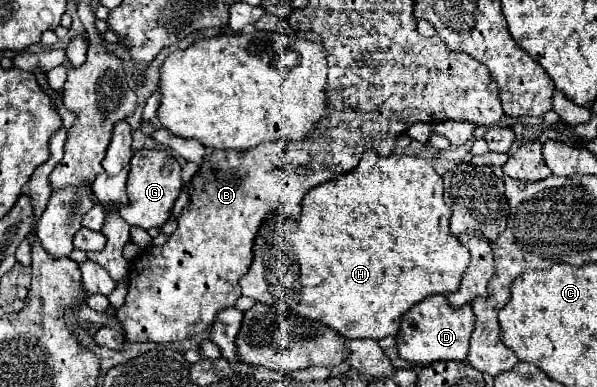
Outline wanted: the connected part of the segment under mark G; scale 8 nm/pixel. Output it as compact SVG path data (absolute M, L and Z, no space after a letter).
M139 150L131 158L131 170L127 180L129 204L123 206L119 214L129 226L139 226L143 230L163 226L171 218L173 204L179 198L181 190L181 166L167 150Z

